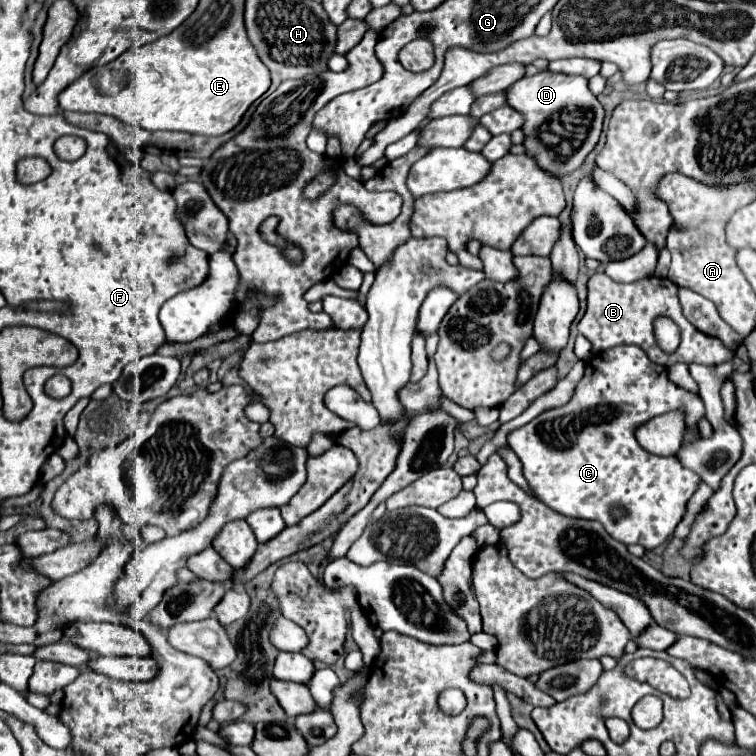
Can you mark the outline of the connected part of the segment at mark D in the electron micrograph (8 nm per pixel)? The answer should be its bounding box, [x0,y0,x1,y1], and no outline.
[507,73,605,177]

